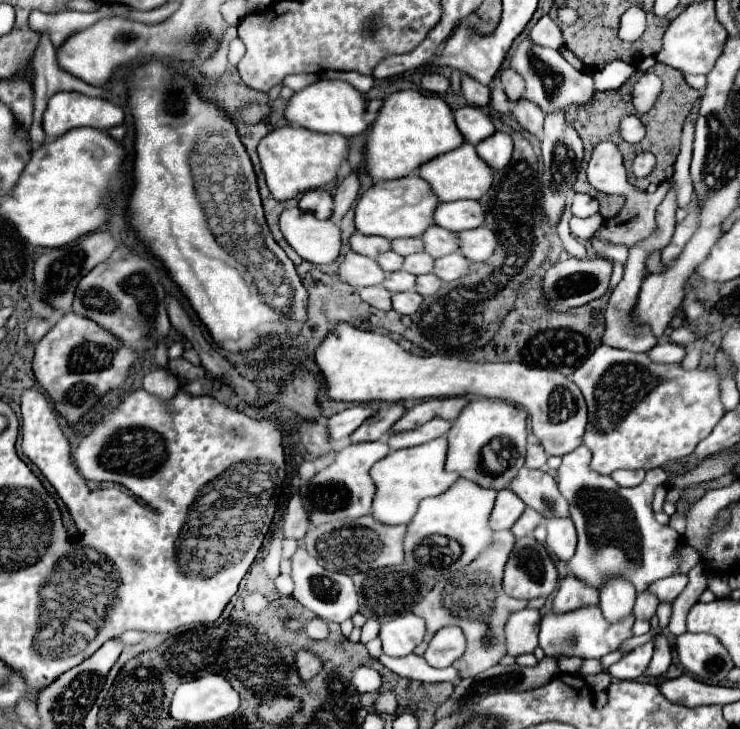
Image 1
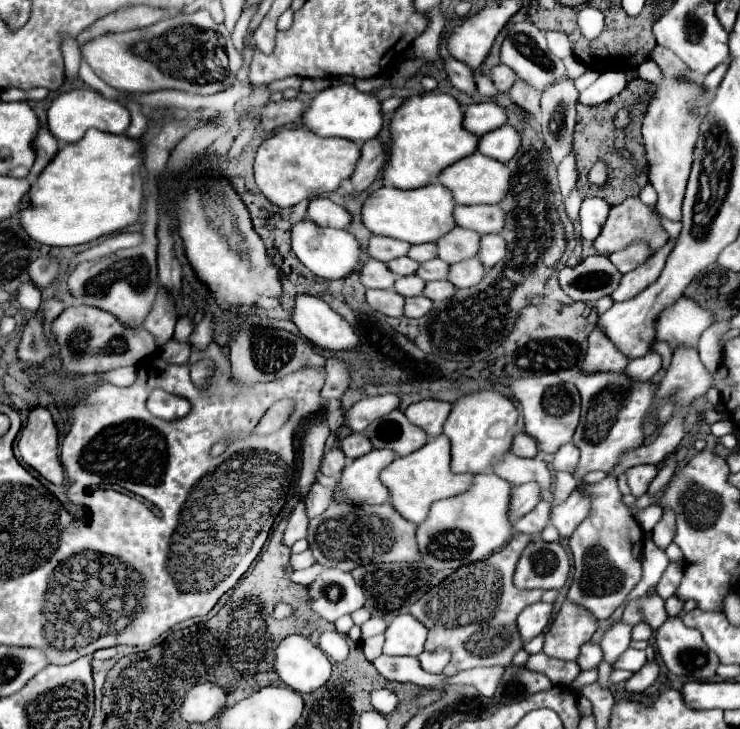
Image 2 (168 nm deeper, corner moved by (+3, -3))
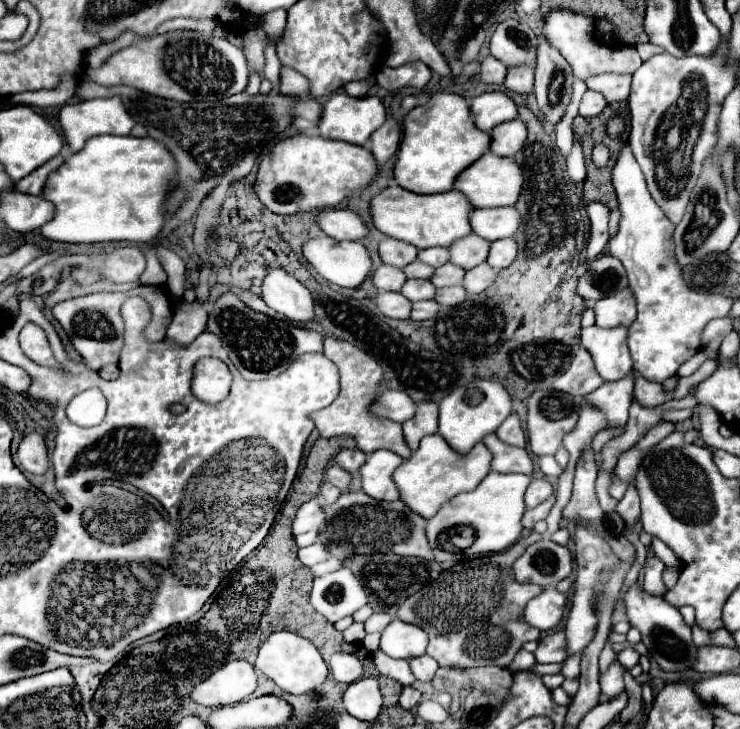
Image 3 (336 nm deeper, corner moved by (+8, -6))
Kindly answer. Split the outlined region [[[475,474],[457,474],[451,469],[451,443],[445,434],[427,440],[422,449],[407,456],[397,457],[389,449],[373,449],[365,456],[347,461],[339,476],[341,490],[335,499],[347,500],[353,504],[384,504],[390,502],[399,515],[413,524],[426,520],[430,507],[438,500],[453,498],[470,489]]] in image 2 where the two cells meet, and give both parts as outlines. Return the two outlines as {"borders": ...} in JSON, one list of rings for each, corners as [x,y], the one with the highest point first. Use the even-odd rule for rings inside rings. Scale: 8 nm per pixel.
{"borders":[[[[445,434],[427,440],[422,449],[407,456],[396,457],[383,472],[380,478],[390,491],[389,502],[393,504],[399,515],[413,524],[421,524],[426,520],[430,507],[438,500],[453,498],[470,489],[475,474],[457,474],[451,469],[451,443]]],[[[373,449],[365,456],[347,461],[339,476],[341,490],[335,499],[347,500],[353,504],[384,504],[389,501],[390,491],[380,478],[384,468],[396,459],[389,449]]]]}

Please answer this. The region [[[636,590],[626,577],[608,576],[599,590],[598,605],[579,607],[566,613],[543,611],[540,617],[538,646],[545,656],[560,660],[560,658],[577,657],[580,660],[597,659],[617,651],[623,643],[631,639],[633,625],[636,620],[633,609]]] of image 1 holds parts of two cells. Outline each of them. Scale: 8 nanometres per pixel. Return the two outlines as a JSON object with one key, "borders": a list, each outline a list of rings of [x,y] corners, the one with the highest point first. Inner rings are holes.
{"borders":[[[[608,576],[599,590],[599,608],[610,623],[620,621],[633,612],[636,590],[626,577]]],[[[587,605],[559,614],[552,609],[548,610],[549,613],[546,611],[543,611],[540,617],[538,646],[545,651],[545,656],[556,660],[569,657],[601,660],[601,657],[617,651],[623,643],[634,636],[632,630],[636,620],[634,612],[620,621],[610,623],[605,620],[599,605]]]]}

